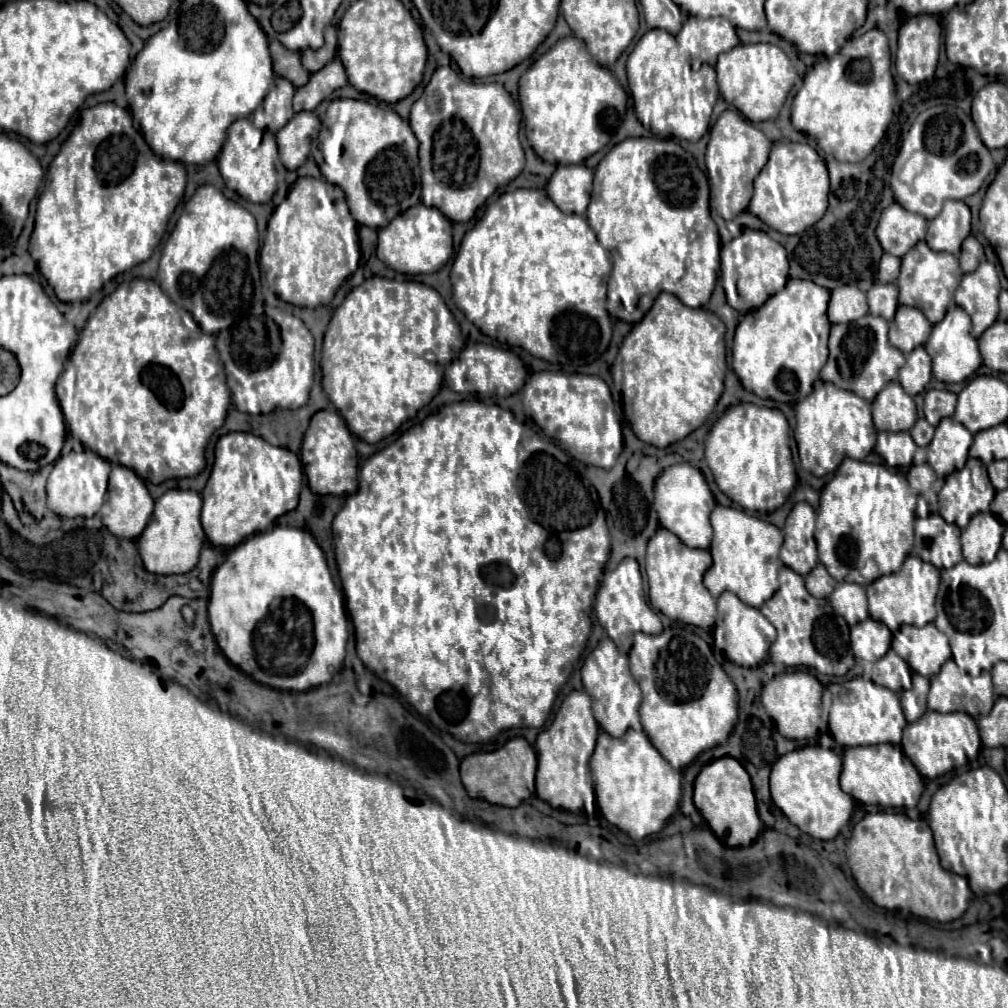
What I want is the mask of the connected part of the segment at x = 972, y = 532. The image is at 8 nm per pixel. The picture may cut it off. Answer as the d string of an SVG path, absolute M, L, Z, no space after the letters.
M989 512L975 514L969 526L961 530L963 558L969 564L991 562L1001 548L1001 536L1005 526Z

